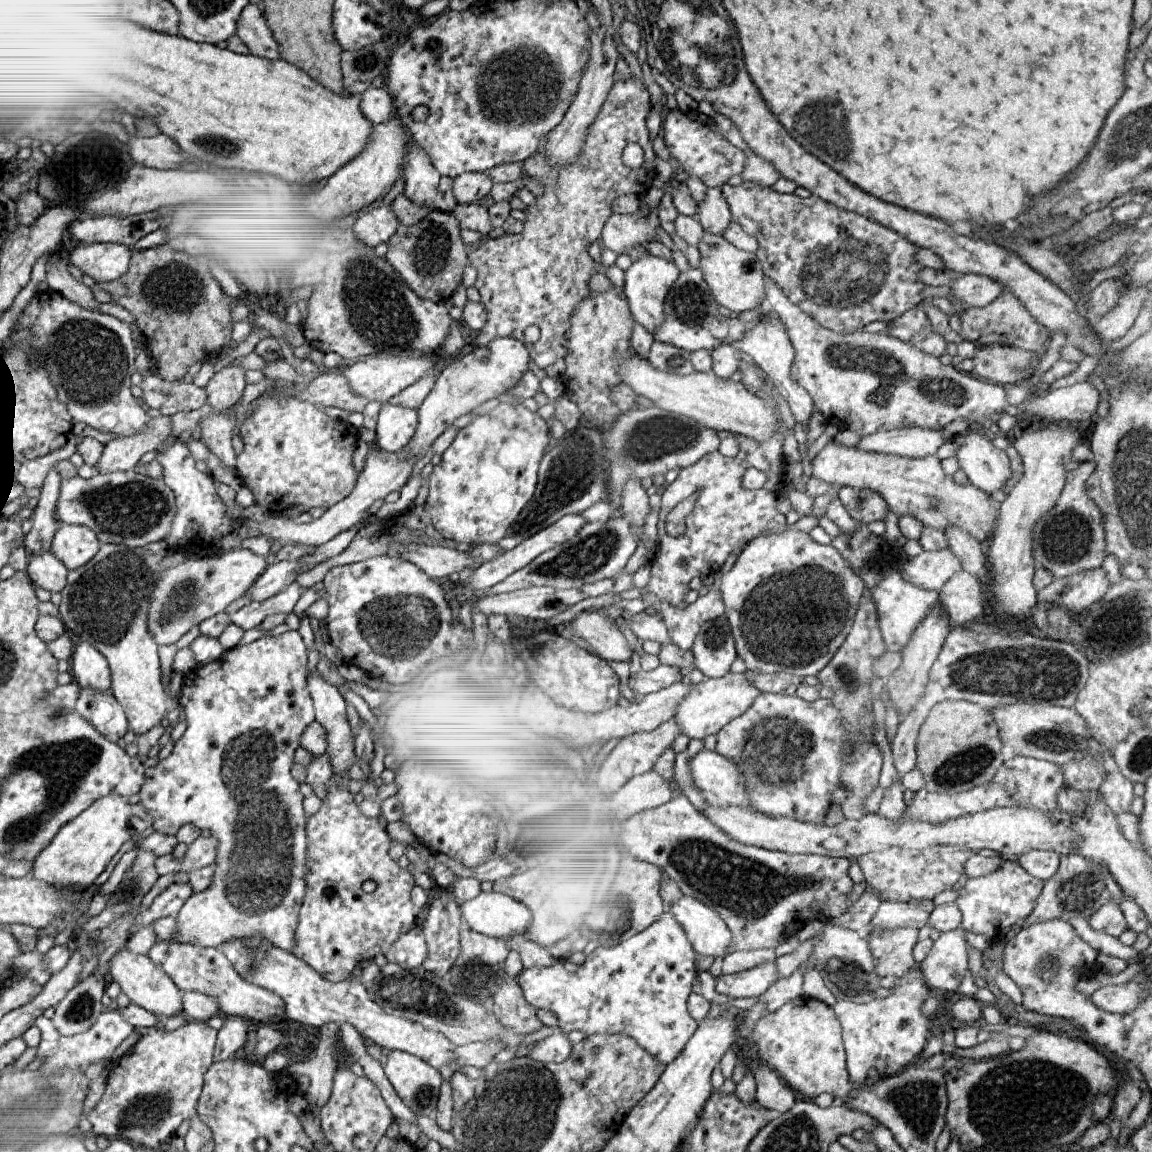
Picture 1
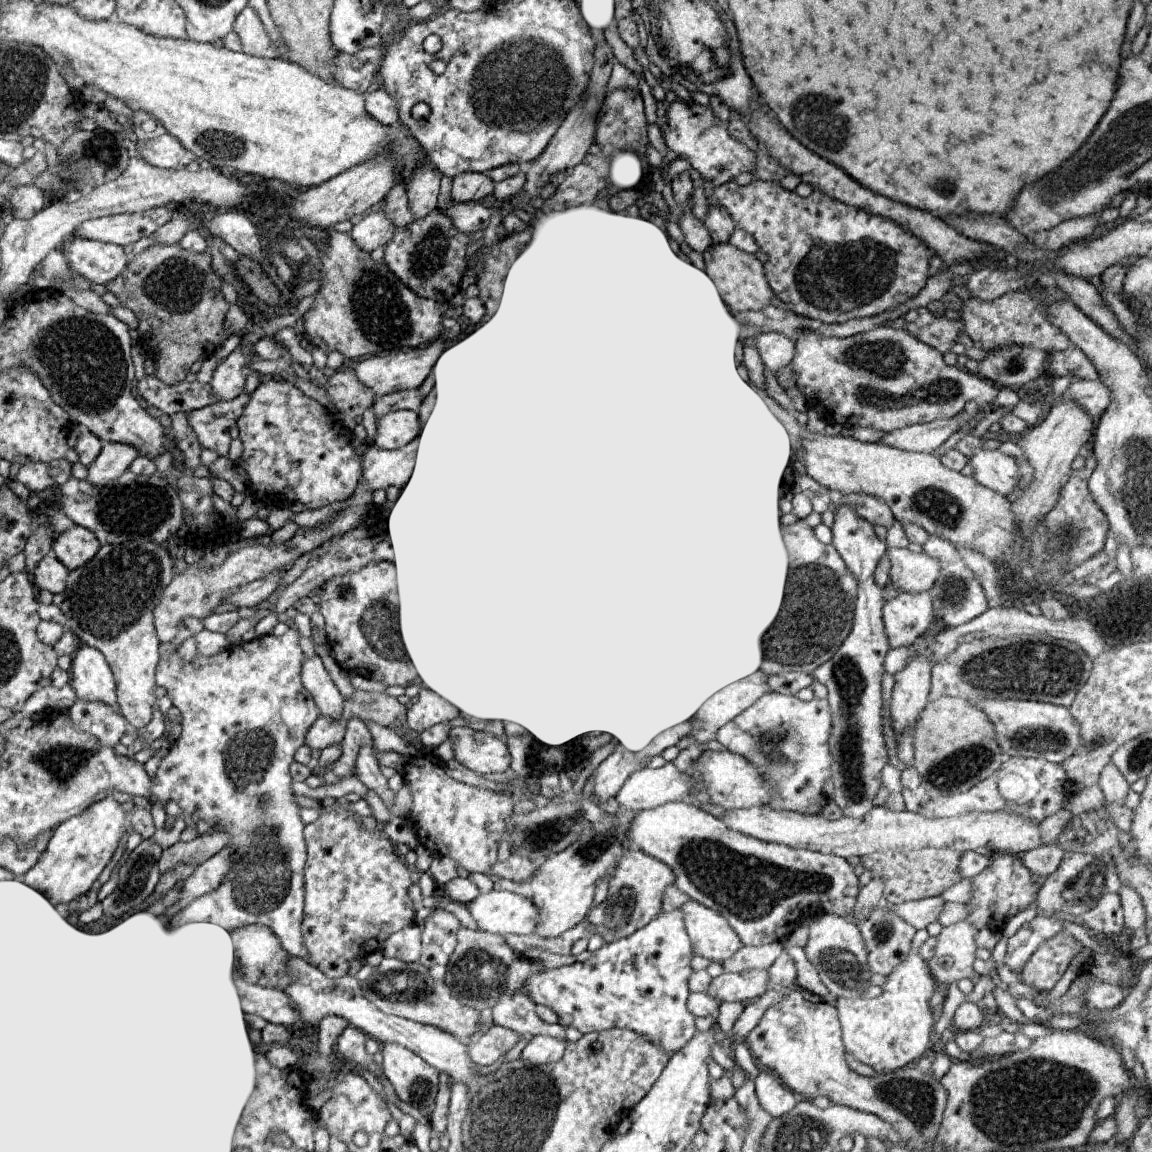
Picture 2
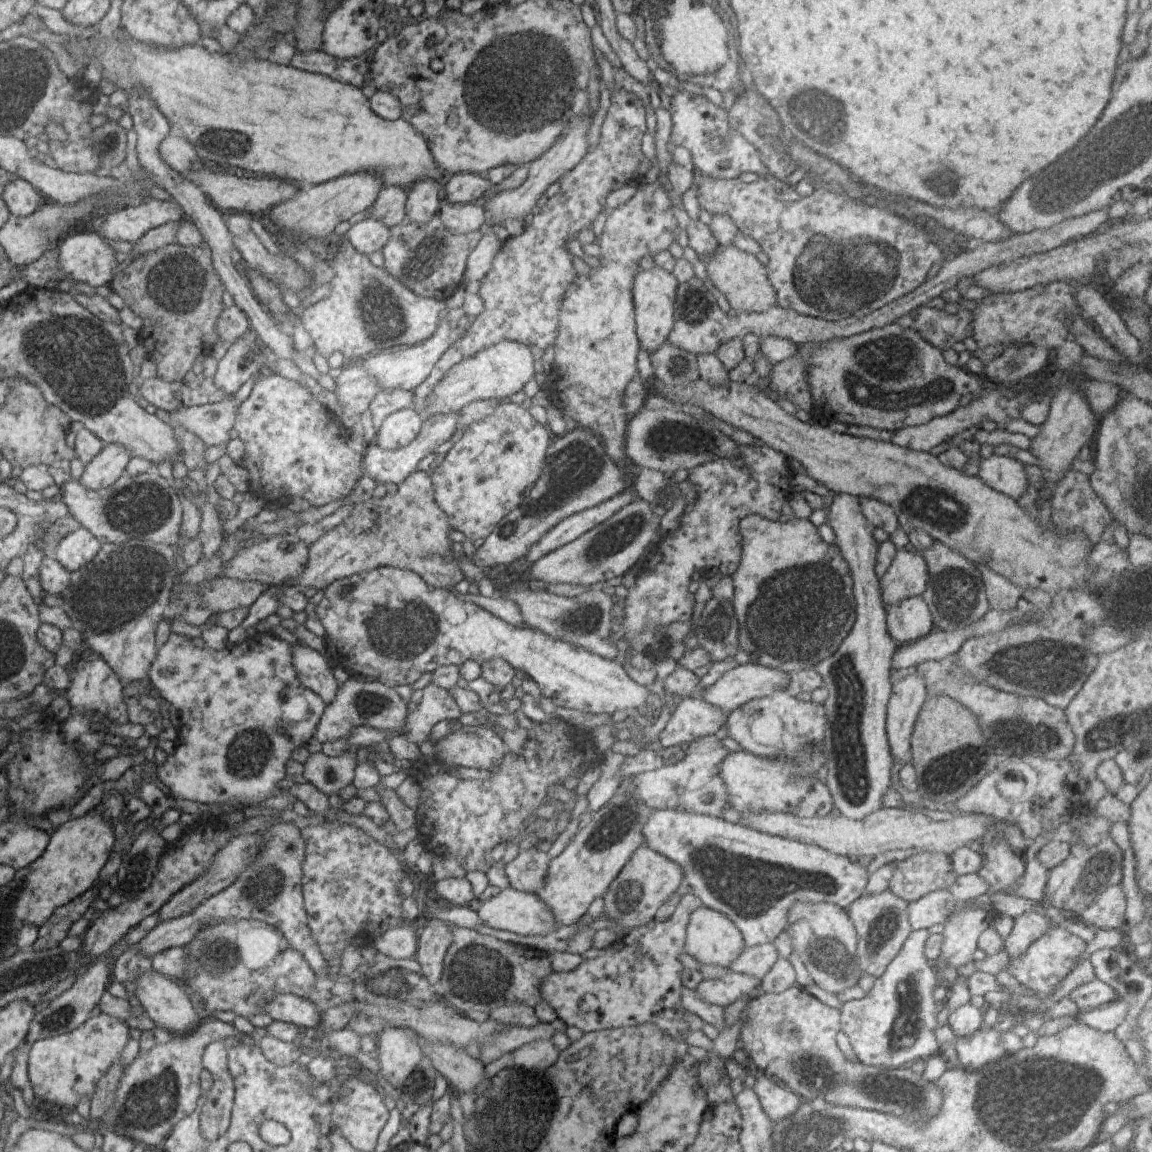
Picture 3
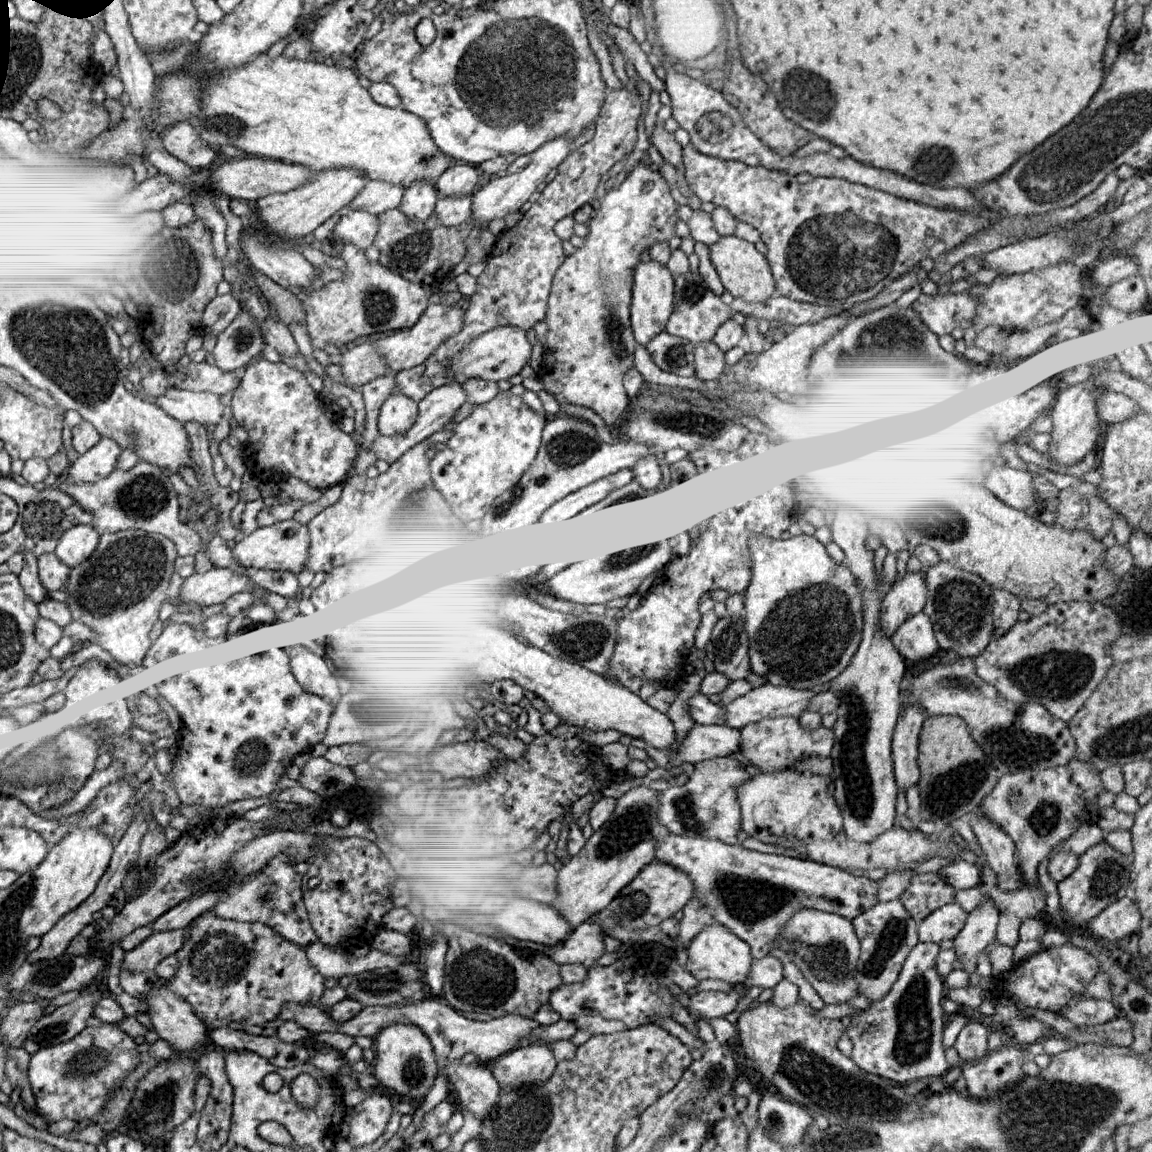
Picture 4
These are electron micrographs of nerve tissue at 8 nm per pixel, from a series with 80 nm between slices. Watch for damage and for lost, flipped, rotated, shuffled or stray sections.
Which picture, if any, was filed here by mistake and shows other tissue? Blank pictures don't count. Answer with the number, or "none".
none

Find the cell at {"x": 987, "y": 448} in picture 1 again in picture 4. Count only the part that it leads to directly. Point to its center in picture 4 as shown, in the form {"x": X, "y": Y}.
{"x": 1016, "y": 487}

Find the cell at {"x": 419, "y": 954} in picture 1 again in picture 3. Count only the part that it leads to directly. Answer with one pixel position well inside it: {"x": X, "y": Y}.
{"x": 400, "y": 943}

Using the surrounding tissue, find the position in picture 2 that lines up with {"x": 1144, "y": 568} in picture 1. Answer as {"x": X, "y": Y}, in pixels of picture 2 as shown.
{"x": 1144, "y": 568}

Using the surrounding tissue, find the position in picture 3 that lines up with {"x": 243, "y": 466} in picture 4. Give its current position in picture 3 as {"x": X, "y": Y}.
{"x": 247, "y": 477}

